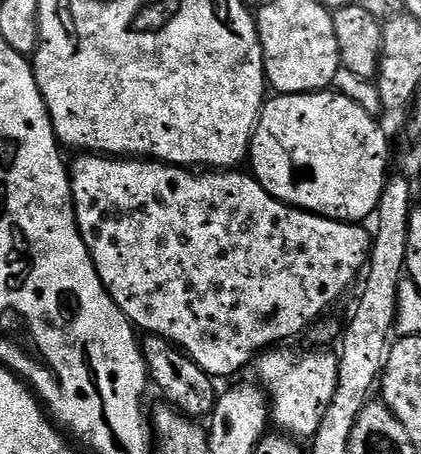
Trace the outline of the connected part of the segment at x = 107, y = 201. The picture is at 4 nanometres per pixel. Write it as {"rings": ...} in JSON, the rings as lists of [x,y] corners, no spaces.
{"rings":[[[83,152],[78,155],[79,158],[69,166],[71,176],[71,195],[75,201],[75,215],[77,216],[77,224],[81,236],[85,240],[85,248],[89,248],[89,256],[93,260],[93,264],[97,268],[97,276],[101,276],[101,284],[105,284],[105,288],[109,292],[109,296],[117,304],[117,308],[121,308],[121,312],[129,319],[131,325],[138,328],[140,331],[148,334],[159,334],[162,338],[167,338],[170,342],[174,342],[183,353],[187,354],[197,363],[198,366],[211,375],[216,380],[227,378],[230,374],[235,374],[238,370],[248,366],[256,359],[256,356],[268,348],[279,344],[282,338],[295,338],[299,333],[306,331],[312,324],[320,321],[324,317],[323,314],[351,285],[360,281],[361,275],[364,273],[367,259],[371,257],[371,239],[368,227],[363,224],[354,222],[335,222],[332,218],[322,218],[319,214],[311,214],[307,210],[298,210],[296,206],[287,206],[284,202],[279,202],[273,196],[269,196],[269,192],[265,192],[265,188],[261,188],[259,181],[250,173],[235,174],[239,172],[196,172],[191,168],[184,168],[166,162],[156,162],[154,160],[124,160],[119,156],[104,156],[102,154],[93,154]]]}

